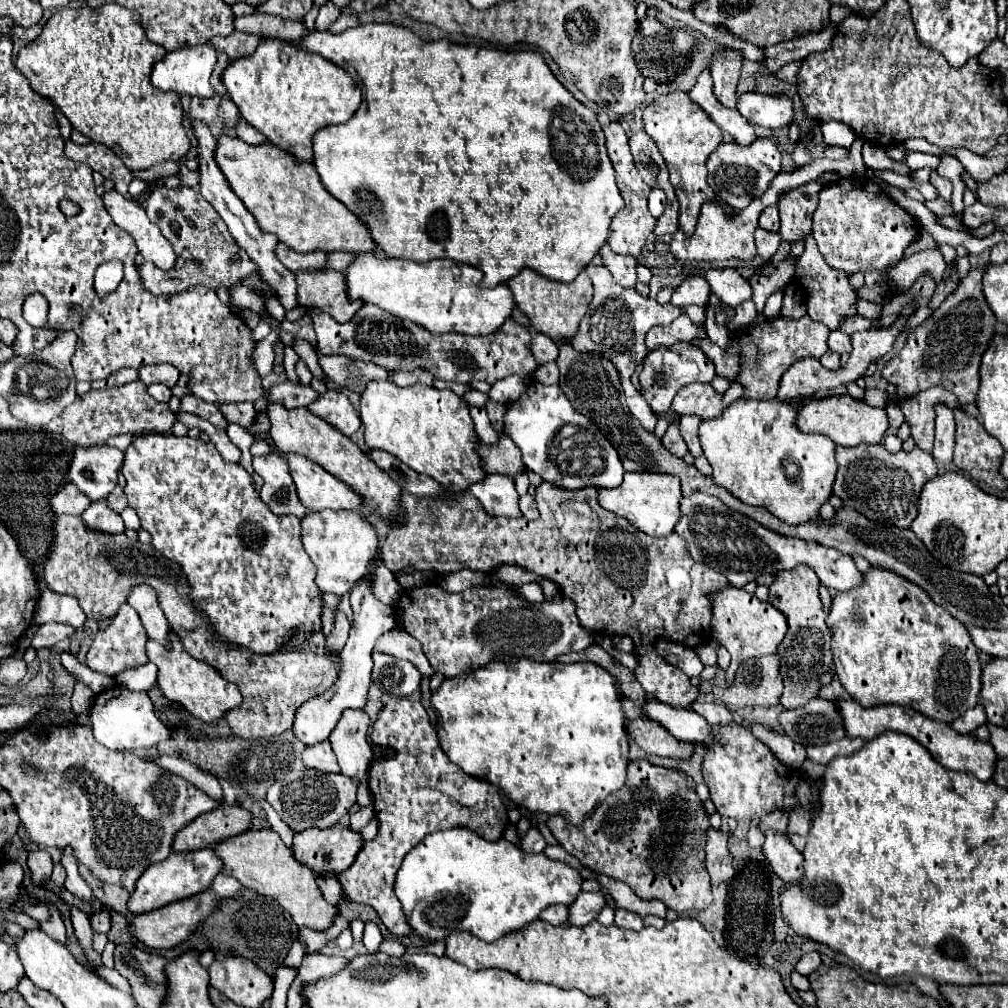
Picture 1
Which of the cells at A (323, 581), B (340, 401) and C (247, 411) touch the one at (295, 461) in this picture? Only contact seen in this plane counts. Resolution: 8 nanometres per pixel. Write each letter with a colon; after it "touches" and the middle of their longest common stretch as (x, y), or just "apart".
A: touches (334, 510)
B: apart
C: apart

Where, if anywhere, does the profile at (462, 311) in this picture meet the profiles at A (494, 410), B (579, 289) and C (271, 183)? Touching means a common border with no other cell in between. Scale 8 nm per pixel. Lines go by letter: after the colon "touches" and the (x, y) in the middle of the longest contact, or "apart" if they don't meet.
A: apart
B: touches (512, 295)
C: touches (365, 252)

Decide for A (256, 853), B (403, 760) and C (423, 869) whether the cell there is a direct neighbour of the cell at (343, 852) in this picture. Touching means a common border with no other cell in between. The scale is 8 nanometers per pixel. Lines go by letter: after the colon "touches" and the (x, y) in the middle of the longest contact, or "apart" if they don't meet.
A: touches (302, 863)
B: touches (354, 860)
C: apart

